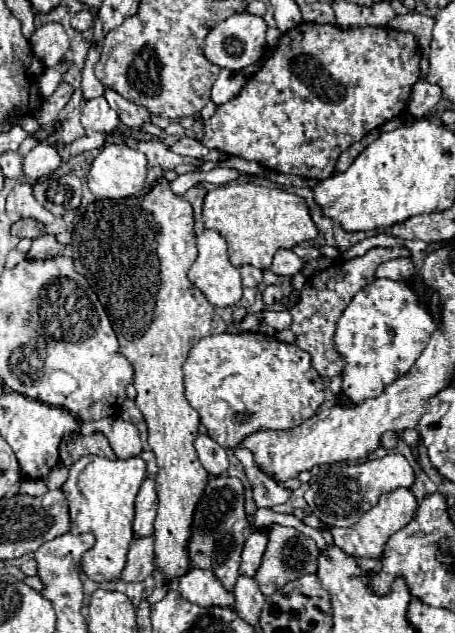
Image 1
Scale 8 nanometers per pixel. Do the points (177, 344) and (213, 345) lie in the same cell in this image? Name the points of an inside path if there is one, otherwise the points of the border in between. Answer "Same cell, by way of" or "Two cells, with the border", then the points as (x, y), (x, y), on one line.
Two cells, with the border (201, 424), (198, 412), (190, 406), (185, 397), (183, 367), (192, 346), (196, 342), (199, 342), (202, 338), (223, 334), (227, 331)

